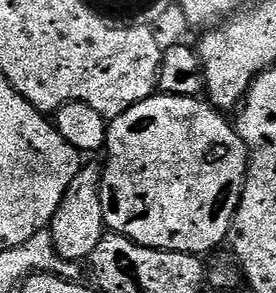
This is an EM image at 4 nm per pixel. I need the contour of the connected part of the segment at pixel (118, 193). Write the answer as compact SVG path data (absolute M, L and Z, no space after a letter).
M153 94L150 98L130 106L130 110L126 110L121 116L111 117L106 145L108 161L102 164L100 177L100 197L105 229L109 233L124 236L127 240L133 240L135 244L141 244L147 248L157 248L163 252L181 252L187 256L203 257L204 252L214 251L220 243L223 245L232 230L232 219L240 205L244 183L248 180L248 147L245 146L237 125L233 121L231 124L224 116L227 115L221 109L212 107L211 103L204 98Z

